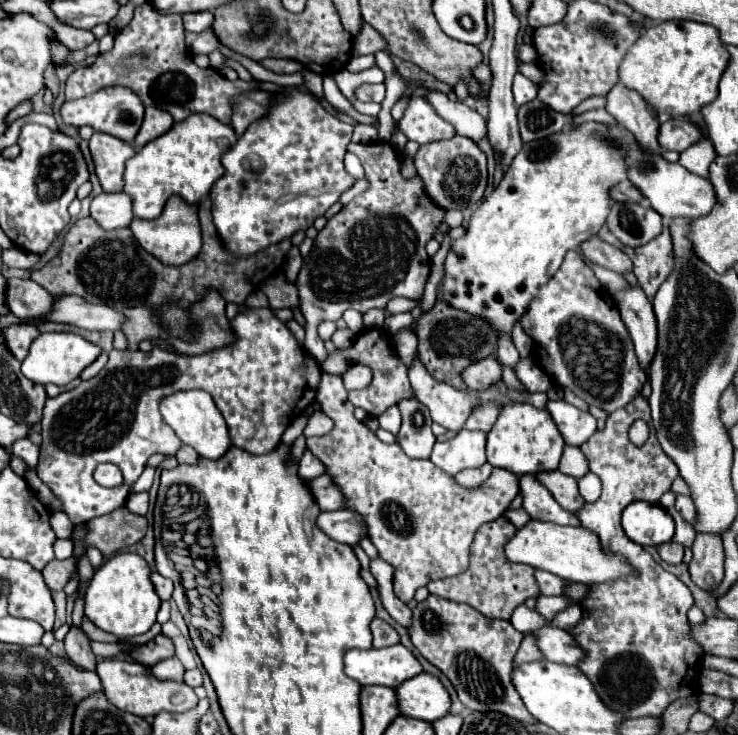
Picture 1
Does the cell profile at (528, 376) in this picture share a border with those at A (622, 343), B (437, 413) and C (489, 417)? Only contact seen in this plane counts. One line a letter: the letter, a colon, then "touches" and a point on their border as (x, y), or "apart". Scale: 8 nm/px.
A: touches (543, 371)
B: touches (535, 392)
C: apart

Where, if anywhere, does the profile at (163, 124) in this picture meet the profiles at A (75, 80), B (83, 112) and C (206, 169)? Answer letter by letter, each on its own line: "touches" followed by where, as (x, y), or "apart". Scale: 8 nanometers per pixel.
A: touches (162, 109)
B: touches (140, 125)
C: touches (156, 137)

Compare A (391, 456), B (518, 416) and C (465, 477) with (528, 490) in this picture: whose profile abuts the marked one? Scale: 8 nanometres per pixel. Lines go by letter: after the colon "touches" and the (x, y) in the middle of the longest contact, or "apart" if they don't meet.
A: touches (518, 484)
B: touches (527, 473)
C: apart

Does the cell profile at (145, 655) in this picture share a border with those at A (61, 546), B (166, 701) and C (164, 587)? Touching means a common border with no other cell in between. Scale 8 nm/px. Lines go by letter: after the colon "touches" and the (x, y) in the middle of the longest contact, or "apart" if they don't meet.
A: apart
B: touches (138, 662)
C: apart

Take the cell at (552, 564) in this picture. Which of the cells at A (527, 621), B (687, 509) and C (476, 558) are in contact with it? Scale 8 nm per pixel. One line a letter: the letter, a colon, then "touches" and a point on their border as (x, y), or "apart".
A: apart
B: apart
C: touches (509, 560)

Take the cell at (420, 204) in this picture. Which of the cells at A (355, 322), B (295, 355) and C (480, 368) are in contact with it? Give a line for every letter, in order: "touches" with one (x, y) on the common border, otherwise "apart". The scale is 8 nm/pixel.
A: touches (353, 309)
B: touches (310, 354)
C: apart

